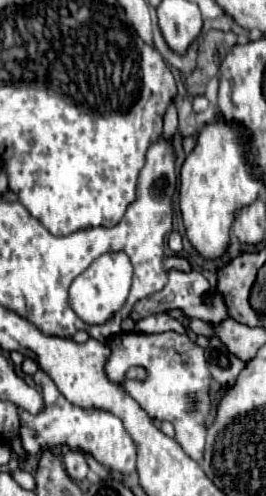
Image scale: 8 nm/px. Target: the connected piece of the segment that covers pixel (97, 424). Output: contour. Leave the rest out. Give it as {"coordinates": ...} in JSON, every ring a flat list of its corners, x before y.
{"coordinates":[[41,369,33,375,33,381,41,387,45,409,39,415,31,415,25,410,20,410,20,438,27,453,37,455,45,447,55,445,67,445,71,449,89,451,105,469,117,471,123,475,135,473,135,445,127,431,123,429,123,423,105,411,87,411,71,405,55,387,49,375,45,375]]}

